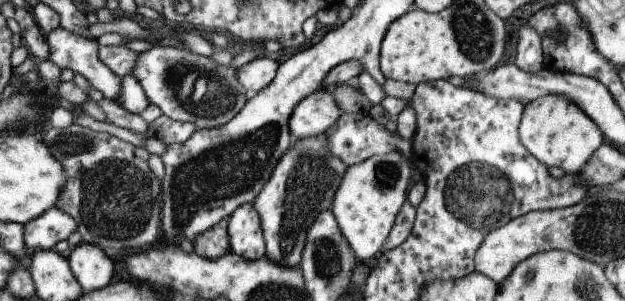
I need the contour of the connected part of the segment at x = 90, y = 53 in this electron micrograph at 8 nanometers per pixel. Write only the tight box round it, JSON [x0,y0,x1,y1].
[46,26,122,103]

